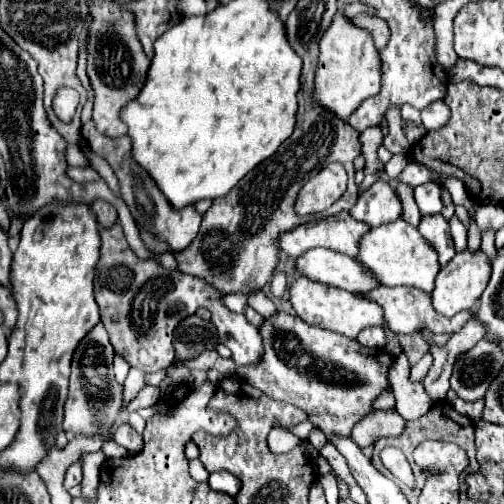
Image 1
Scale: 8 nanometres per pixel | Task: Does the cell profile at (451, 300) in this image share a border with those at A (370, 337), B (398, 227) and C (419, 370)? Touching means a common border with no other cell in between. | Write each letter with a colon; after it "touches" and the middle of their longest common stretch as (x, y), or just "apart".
A: apart
B: touches (434, 280)
C: apart

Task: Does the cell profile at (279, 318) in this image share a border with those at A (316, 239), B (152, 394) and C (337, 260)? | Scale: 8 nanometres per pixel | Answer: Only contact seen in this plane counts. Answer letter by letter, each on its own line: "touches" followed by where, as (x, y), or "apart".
A: apart
B: apart
C: apart

